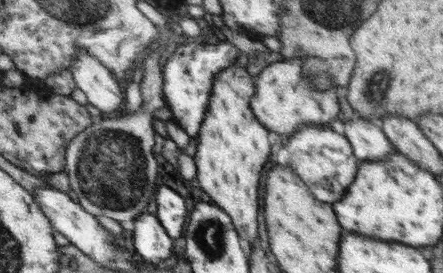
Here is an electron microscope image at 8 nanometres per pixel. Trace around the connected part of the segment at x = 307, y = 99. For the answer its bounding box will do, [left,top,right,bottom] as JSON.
[249,57,338,136]

